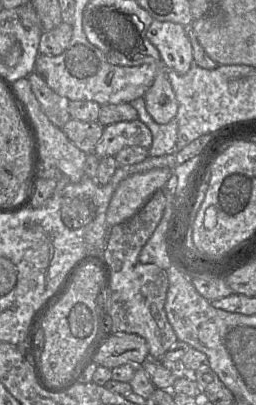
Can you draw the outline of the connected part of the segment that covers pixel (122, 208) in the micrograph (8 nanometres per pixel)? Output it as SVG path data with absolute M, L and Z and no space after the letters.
M156 168L130 175L114 191L106 211L109 227L133 217L158 190L163 189L172 175L172 169Z

